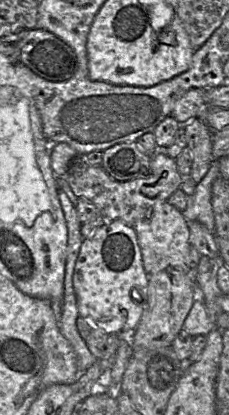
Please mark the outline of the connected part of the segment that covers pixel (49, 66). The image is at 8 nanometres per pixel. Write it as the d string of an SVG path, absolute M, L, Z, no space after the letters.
M30 29L18 42L19 62L36 75L52 82L69 80L76 69L73 49L53 33L44 29Z

